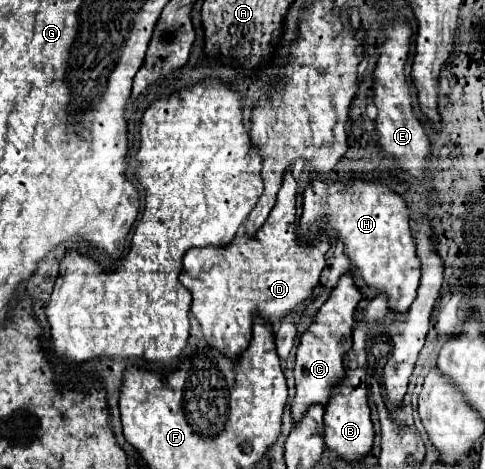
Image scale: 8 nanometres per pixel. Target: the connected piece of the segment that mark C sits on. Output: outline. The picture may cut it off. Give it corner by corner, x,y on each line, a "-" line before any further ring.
345,275
339,279
337,287
331,291
331,297
325,301
325,305
319,309
313,325
303,333
301,343
297,347
297,361
295,361
295,383
297,383
297,393
291,403
291,415
293,421
299,423
305,411
319,403
327,405
335,385
345,377
343,369
343,357
353,345
353,325
355,325
355,307
361,299
361,293
357,285
353,283
351,275

